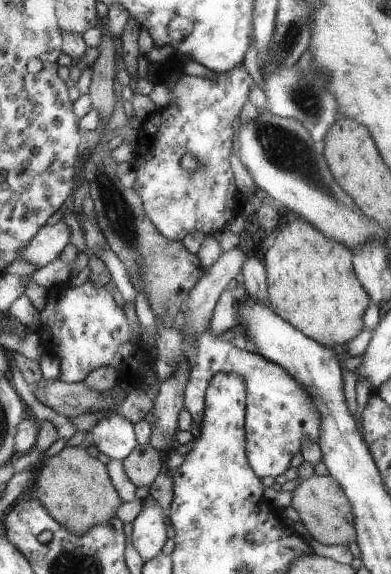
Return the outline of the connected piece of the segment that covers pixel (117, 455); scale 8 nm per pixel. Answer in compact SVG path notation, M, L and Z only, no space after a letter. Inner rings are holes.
M116 411L106 412L104 418L87 431L85 445L93 445L104 460L122 461L136 449L138 445L132 423Z

